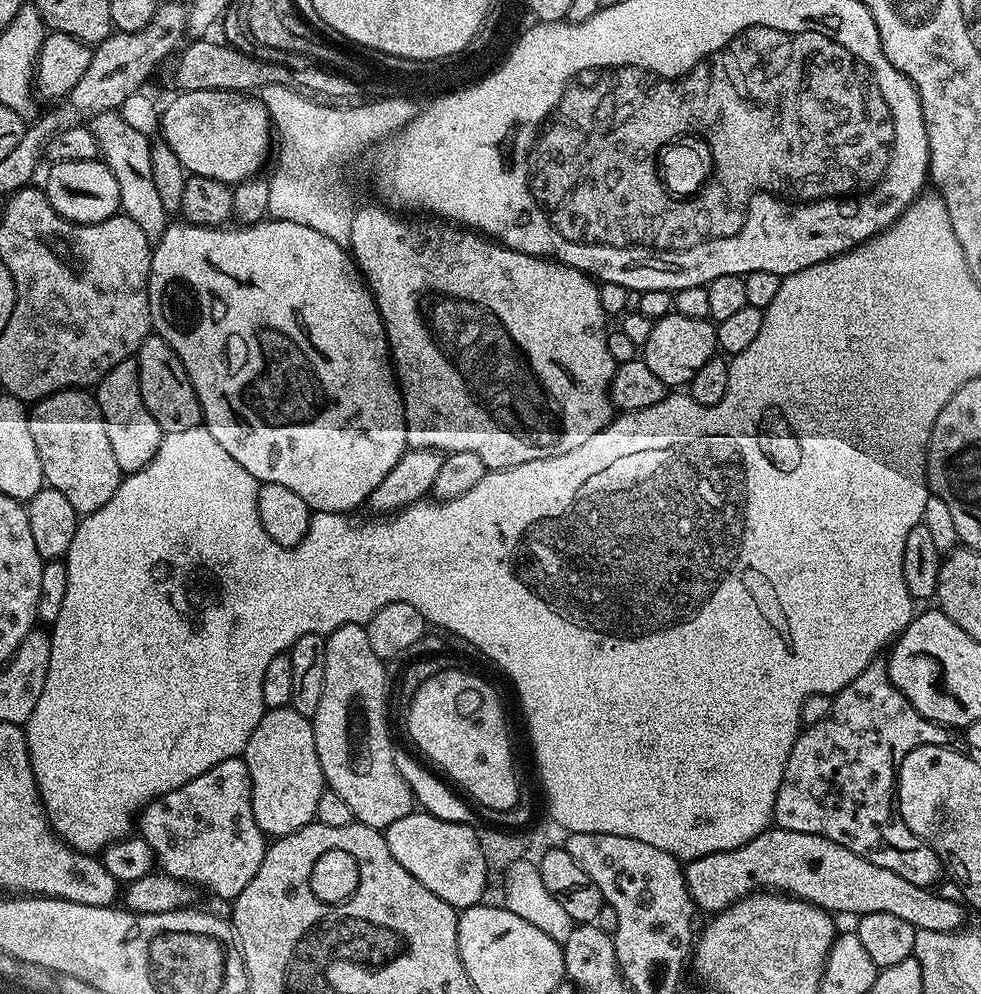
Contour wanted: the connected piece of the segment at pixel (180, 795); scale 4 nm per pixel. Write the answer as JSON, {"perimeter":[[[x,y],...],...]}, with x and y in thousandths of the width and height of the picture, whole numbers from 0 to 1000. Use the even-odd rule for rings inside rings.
{"perimeter":[[[231,761],[230,767],[222,767],[222,771],[210,775],[210,779],[202,779],[202,783],[147,810],[141,821],[141,837],[159,861],[162,876],[189,885],[201,894],[209,893],[225,901],[229,907],[240,905],[243,899],[247,899],[247,895],[251,895],[255,883],[263,879],[271,852],[270,839],[263,827],[259,827],[255,775],[245,761]]]}

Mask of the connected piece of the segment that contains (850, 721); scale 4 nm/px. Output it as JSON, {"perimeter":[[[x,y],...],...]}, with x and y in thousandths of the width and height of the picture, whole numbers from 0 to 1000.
{"perimeter":[[[891,666],[879,674],[871,686],[852,697],[846,718],[838,722],[838,726],[823,729],[812,740],[786,818],[791,824],[790,832],[846,843],[846,847],[871,855],[871,859],[883,863],[883,867],[891,867],[891,871],[899,871],[899,875],[911,875],[911,879],[924,883],[924,887],[932,887],[932,891],[949,894],[958,885],[960,866],[945,847],[924,831],[917,810],[913,808],[913,786],[919,763],[924,763],[928,755],[941,748],[965,749],[966,739],[968,736],[963,729],[953,728],[936,718],[936,714],[932,714],[929,706],[907,686],[904,671]]]}

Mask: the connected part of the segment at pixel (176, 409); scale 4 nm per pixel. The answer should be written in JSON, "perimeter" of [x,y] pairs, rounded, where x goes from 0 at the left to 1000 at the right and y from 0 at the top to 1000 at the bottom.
{"perimeter":[[[153,336],[145,344],[137,361],[141,368],[145,404],[149,404],[149,412],[157,416],[157,425],[161,425],[163,432],[167,435],[180,435],[205,430],[202,396],[194,384],[194,376],[190,376],[190,368],[186,368],[186,360],[177,356],[175,349],[164,338]]]}

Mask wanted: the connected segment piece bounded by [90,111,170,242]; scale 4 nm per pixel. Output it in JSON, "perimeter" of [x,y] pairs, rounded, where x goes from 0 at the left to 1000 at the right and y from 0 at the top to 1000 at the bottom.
{"perimeter":[[[121,112],[104,113],[95,117],[92,121],[92,128],[102,148],[102,160],[110,168],[112,175],[116,175],[116,183],[120,183],[125,216],[141,223],[141,228],[145,230],[145,235],[149,235],[152,243],[162,241],[163,236],[173,224],[173,217],[165,207],[165,200],[161,197],[157,177],[154,174],[152,138],[146,137],[131,124],[126,123]]]}

